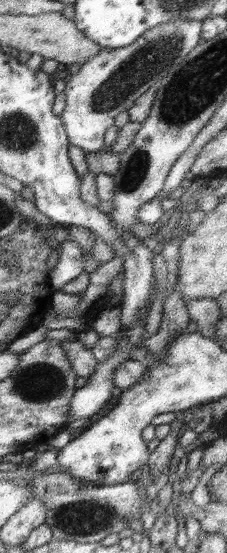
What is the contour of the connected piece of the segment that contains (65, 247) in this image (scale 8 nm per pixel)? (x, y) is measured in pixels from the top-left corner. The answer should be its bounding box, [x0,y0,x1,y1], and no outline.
[49,241,87,290]

